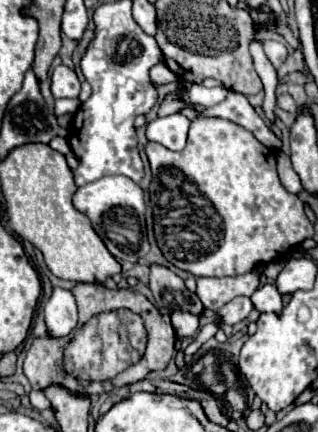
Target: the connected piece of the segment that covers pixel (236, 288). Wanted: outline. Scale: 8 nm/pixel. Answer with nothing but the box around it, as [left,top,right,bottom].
[198,274,260,310]

